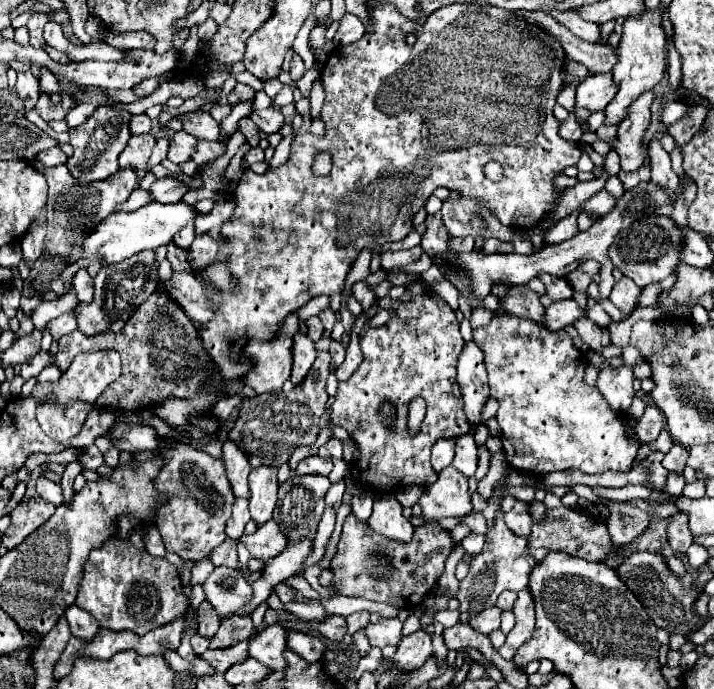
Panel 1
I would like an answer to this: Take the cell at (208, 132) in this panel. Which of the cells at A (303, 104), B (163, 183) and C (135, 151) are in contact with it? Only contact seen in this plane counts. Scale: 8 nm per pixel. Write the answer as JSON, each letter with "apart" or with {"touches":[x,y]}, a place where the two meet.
{"A":"apart","B":"apart","C":"apart"}

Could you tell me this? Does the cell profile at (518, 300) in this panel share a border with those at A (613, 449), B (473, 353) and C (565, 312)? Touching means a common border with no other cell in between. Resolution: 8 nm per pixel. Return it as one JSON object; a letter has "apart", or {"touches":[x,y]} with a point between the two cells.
{"A":{"touches":[521,317]},"B":"apart","C":{"touches":[544,315]}}

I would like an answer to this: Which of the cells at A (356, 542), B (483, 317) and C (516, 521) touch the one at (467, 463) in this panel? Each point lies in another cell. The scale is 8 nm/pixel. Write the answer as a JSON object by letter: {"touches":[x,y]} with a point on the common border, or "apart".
{"A":"apart","B":"apart","C":"apart"}

